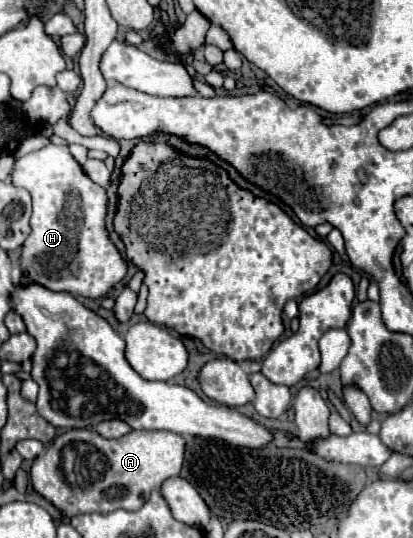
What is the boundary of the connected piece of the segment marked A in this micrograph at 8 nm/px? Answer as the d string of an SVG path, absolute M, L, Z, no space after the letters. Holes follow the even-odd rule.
M66 430L54 438L44 454L40 454L30 470L34 490L52 502L64 516L76 516L86 512L112 512L118 508L124 510L138 510L150 496L154 488L158 488L166 478L178 476L184 460L184 438L174 432L164 430L132 430L122 438L106 440L98 436L94 430ZM72 442L86 442L96 444L96 448L108 458L110 468L90 486L86 488L72 488L62 474L62 448Z

